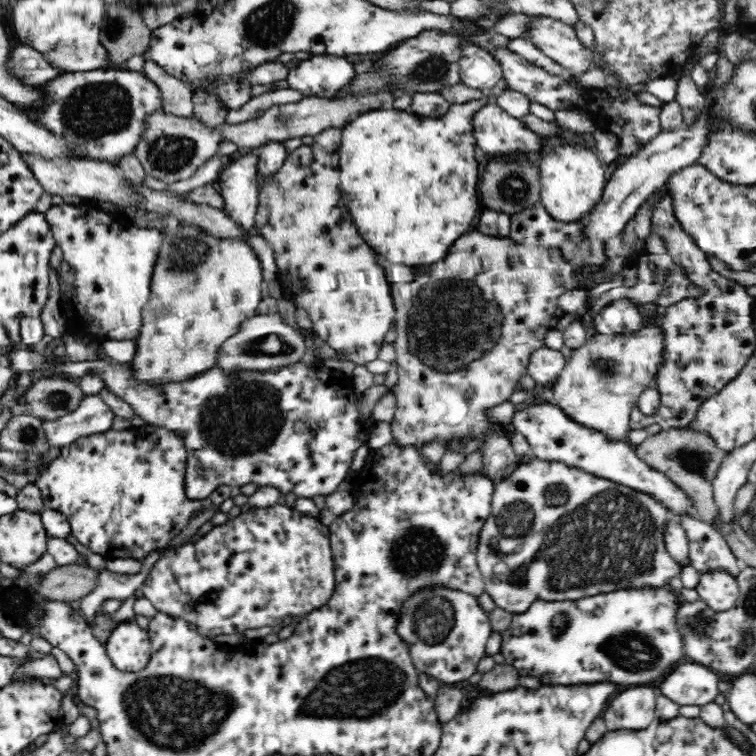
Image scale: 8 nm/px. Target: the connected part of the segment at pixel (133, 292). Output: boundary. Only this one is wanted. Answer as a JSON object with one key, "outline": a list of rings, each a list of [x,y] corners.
{"outline":[[[62,203],[51,206],[44,215],[53,232],[55,243],[62,251],[62,262],[57,269],[58,292],[62,304],[70,302],[77,314],[90,318],[85,329],[94,337],[135,341],[143,323],[143,306],[150,298],[150,278],[156,258],[160,254],[161,231],[155,227],[140,227],[131,223],[120,225],[115,222],[112,213],[106,214],[99,207],[84,210]]]}

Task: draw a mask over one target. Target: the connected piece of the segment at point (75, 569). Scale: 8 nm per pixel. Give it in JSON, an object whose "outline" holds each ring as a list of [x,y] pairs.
{"outline":[[[84,562],[59,566],[45,575],[37,591],[45,598],[70,603],[96,590],[99,572]]]}

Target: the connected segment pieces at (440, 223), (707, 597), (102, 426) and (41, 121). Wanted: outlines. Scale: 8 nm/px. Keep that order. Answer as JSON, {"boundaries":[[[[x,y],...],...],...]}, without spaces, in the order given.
{"boundaries":[[[[484,96],[462,104],[451,103],[443,118],[414,116],[396,110],[374,110],[358,116],[342,128],[339,151],[339,178],[344,204],[361,237],[377,254],[391,264],[427,266],[444,260],[451,246],[474,224],[474,212],[482,210],[478,202],[478,162],[476,138],[472,137],[472,114],[495,97]]],[[[714,570],[701,574],[695,589],[708,609],[716,613],[726,612],[735,606],[739,596],[736,580],[725,574],[725,570]]],[[[98,395],[84,397],[76,410],[55,419],[43,419],[45,442],[50,448],[61,448],[77,438],[112,428],[115,414]]],[[[122,68],[106,70],[89,70],[88,72],[66,72],[39,85],[39,92],[43,94],[39,105],[24,108],[38,125],[44,127],[52,135],[62,138],[62,141],[76,151],[78,157],[85,157],[92,161],[108,162],[112,167],[120,169],[122,160],[135,155],[143,135],[149,128],[149,120],[154,114],[164,109],[164,99],[160,87],[150,80],[144,71]]]]}

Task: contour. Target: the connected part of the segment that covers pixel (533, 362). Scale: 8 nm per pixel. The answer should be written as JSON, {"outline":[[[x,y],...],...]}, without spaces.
{"outline":[[[544,346],[530,354],[525,374],[534,380],[535,386],[546,387],[548,382],[557,380],[565,364],[560,351]]]}

